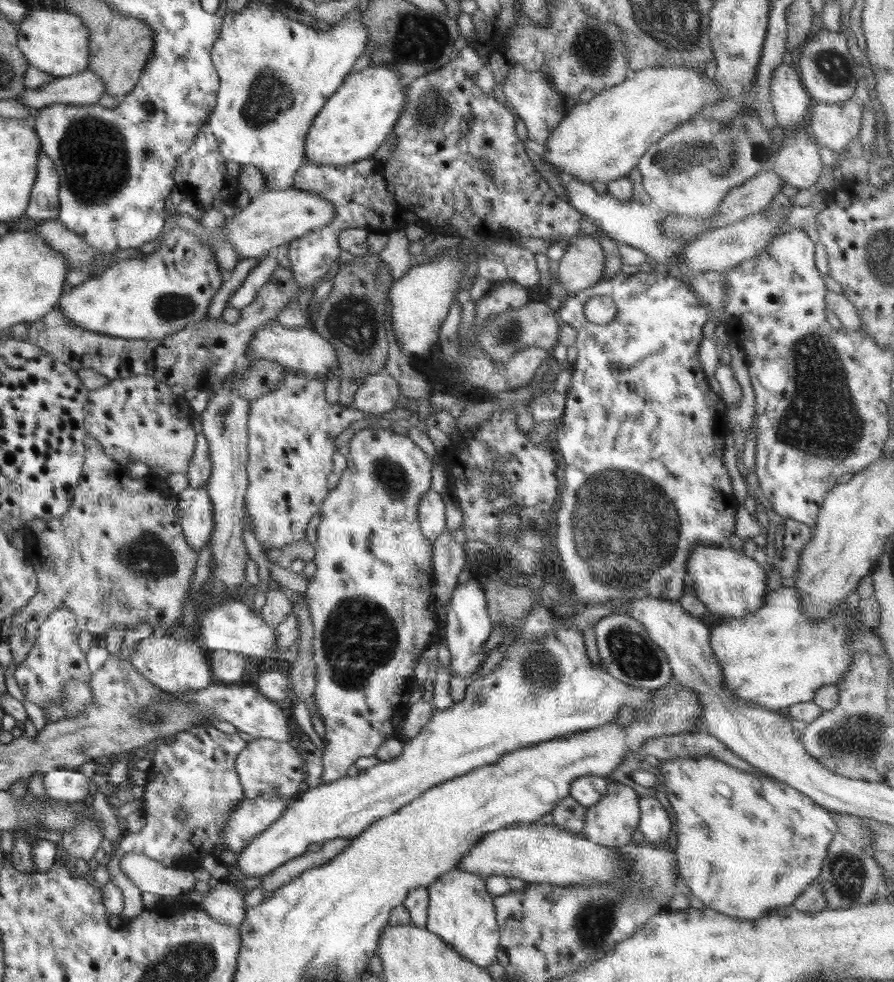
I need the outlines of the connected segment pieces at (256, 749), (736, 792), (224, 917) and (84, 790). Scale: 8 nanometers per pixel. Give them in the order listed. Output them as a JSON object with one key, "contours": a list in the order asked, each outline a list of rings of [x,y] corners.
{"contours":[[[[264,738],[247,742],[244,750],[237,756],[235,769],[242,785],[243,796],[249,799],[262,797],[266,800],[293,800],[304,790],[304,759],[297,749],[287,742]]],[[[704,755],[700,758],[666,760],[662,765],[662,769],[660,769],[660,774],[662,774],[663,780],[666,780],[666,782],[662,782],[666,785],[664,790],[677,818],[678,845],[674,854],[679,873],[686,881],[686,886],[690,889],[692,895],[699,898],[700,902],[703,902],[707,908],[730,917],[758,919],[768,916],[768,914],[780,907],[792,905],[796,897],[800,897],[800,894],[805,892],[806,888],[815,883],[816,878],[820,876],[824,860],[826,860],[826,854],[828,854],[828,846],[830,846],[830,841],[839,828],[829,811],[814,802],[809,796],[764,772],[763,774],[759,774],[759,772],[744,772],[739,768],[726,764],[723,760],[718,760],[715,756]]],[[[227,881],[218,883],[199,905],[214,921],[230,927],[243,925],[247,912],[243,895]]],[[[56,769],[43,774],[44,792],[50,800],[64,801],[69,803],[80,803],[90,800],[94,790],[92,777],[84,776],[78,769]]]]}

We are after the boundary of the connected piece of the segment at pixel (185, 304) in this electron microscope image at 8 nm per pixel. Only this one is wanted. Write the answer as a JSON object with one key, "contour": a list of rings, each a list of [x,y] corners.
{"contour":[[[176,227],[164,235],[158,251],[118,259],[99,275],[72,287],[70,292],[64,292],[56,307],[67,320],[71,320],[71,324],[78,324],[92,332],[124,339],[161,339],[206,317],[211,298],[222,286],[223,279],[214,252],[205,244],[200,244],[192,232]]]}

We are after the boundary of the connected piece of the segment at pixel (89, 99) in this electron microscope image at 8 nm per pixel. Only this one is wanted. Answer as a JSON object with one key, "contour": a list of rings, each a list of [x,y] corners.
{"contour":[[[89,68],[78,74],[59,77],[47,86],[26,88],[15,99],[35,112],[51,104],[91,105],[96,104],[106,92],[102,77]]]}

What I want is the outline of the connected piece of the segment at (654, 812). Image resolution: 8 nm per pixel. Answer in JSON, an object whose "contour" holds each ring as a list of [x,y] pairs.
{"contour":[[[640,796],[638,804],[641,817],[637,829],[642,832],[648,843],[666,844],[671,827],[670,816],[666,809],[655,796]]]}

